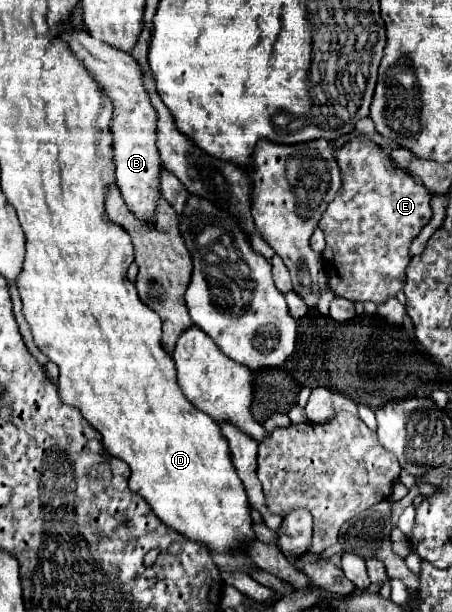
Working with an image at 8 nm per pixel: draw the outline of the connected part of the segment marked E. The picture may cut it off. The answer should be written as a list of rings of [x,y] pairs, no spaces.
[[[352,138],[348,144],[338,148],[334,156],[342,170],[342,188],[338,190],[336,198],[328,204],[318,224],[318,228],[326,236],[326,252],[322,260],[326,272],[330,274],[328,286],[336,296],[348,298],[352,302],[372,300],[380,304],[388,296],[396,296],[406,284],[410,242],[432,218],[430,192],[422,184],[414,182],[414,178],[406,170],[394,166],[386,152],[368,138]]]

